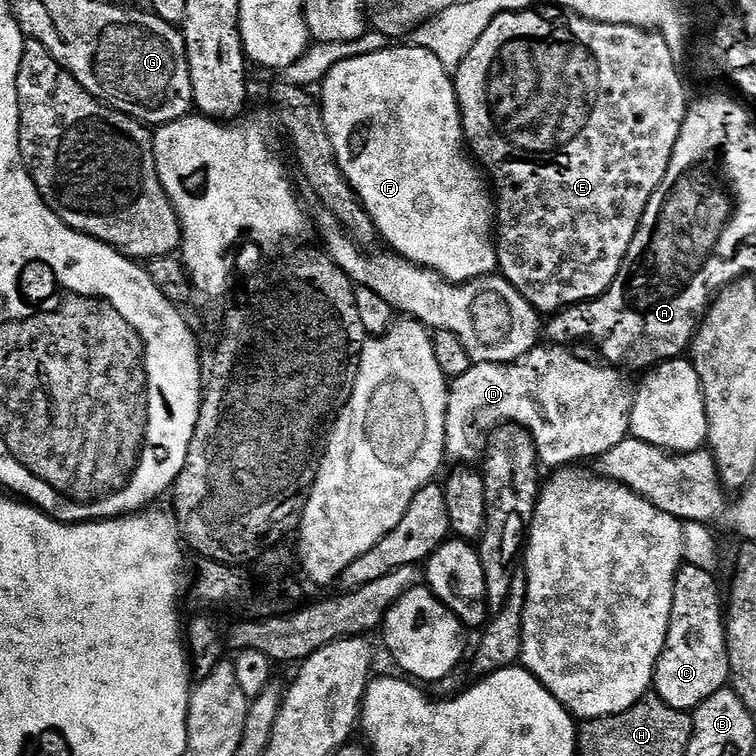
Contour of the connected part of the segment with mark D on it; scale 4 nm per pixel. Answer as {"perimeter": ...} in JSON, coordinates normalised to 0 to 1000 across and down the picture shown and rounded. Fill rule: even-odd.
{"perimeter":[[[710,458],[694,471],[672,481],[626,480],[616,495],[602,499],[593,516],[593,541],[587,563],[587,595],[603,611],[630,611],[643,593],[643,574],[667,562],[694,566],[709,587],[716,615],[735,622],[761,611],[778,611],[782,603],[795,606],[810,591],[833,577],[831,560],[836,544],[837,509],[813,484],[792,487],[778,476],[766,476],[746,458]]]}

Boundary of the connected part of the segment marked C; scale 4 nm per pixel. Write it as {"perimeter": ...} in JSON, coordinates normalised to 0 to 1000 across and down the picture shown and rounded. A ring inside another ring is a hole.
{"perimeter":[[[906,745],[894,758],[892,770],[892,799],[886,812],[886,825],[881,847],[868,873],[865,915],[874,926],[897,939],[914,943],[926,935],[934,923],[952,914],[964,903],[963,886],[963,832],[960,829],[960,804],[955,798],[955,778],[947,774],[948,763],[931,753]]]}

